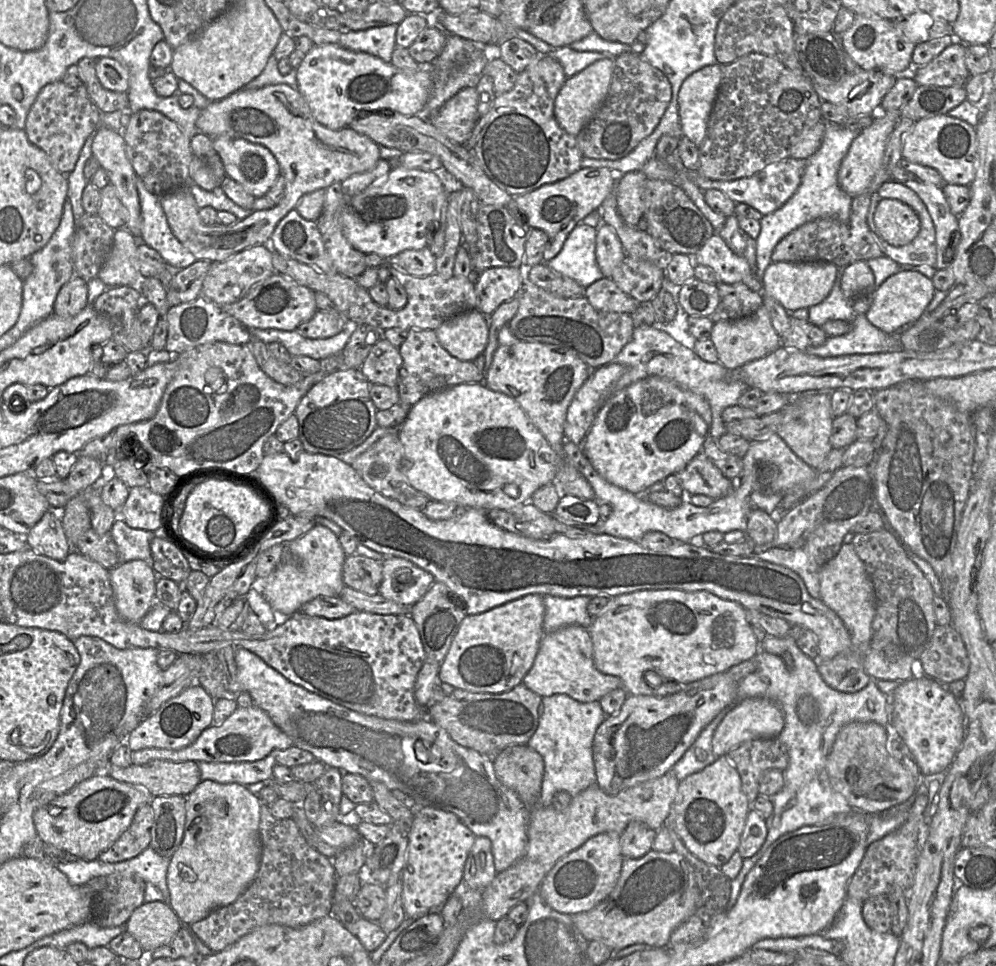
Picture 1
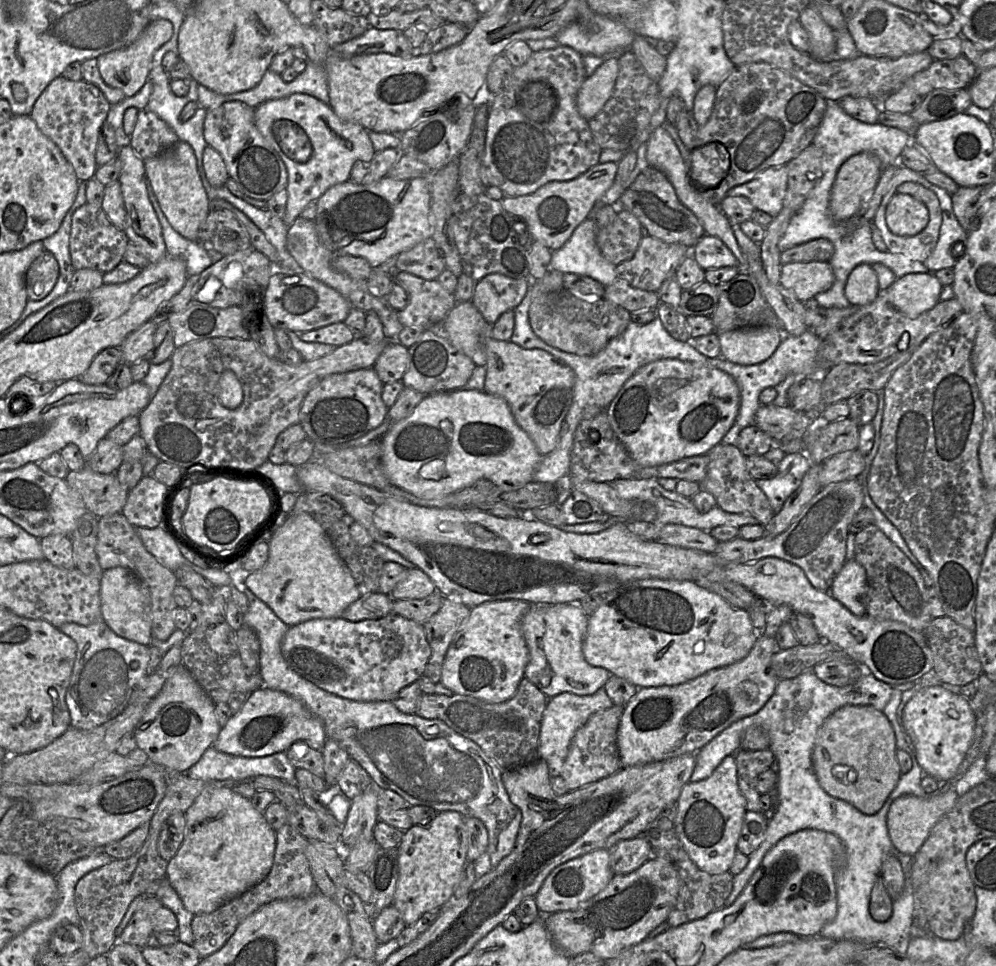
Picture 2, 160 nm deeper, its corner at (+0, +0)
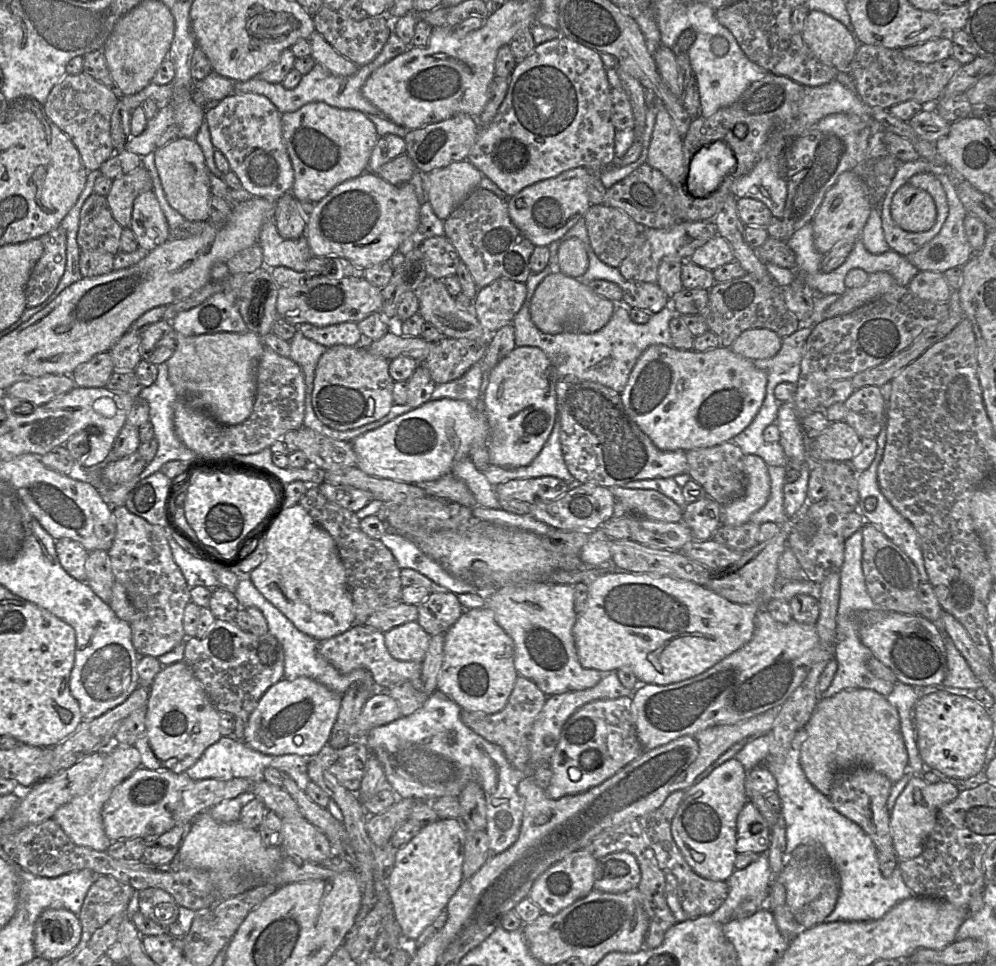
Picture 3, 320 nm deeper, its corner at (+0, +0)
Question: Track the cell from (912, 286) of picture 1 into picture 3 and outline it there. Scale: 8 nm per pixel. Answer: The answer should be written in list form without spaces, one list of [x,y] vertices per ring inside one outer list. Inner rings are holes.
[[[920,271],[907,287],[920,299],[939,303],[947,303],[954,290],[938,271]]]

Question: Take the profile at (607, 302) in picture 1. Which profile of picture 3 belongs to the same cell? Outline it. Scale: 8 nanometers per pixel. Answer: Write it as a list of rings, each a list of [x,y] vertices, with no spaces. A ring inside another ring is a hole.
[[[626,281],[621,289],[622,304],[628,308],[637,308],[655,314],[672,304],[672,300],[657,283]]]

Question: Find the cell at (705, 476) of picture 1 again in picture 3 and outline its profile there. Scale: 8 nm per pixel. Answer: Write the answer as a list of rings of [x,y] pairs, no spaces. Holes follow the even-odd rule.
[[[557,380],[557,416],[563,459],[581,484],[604,487],[687,473],[686,451],[662,451],[626,412],[620,393],[602,384],[582,381],[565,384]]]

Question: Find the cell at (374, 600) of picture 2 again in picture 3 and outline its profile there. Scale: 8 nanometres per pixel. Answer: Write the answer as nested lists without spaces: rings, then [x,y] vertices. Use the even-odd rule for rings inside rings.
[[[403,601],[386,606],[376,611],[366,620],[366,625],[386,633],[392,628],[407,622],[417,622],[418,605],[408,604]]]

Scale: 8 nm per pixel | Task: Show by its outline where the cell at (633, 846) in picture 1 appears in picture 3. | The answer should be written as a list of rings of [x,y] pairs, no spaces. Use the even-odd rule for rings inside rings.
[[[627,851],[613,852],[598,859],[593,890],[624,893],[636,888],[640,879],[641,871],[636,857]]]

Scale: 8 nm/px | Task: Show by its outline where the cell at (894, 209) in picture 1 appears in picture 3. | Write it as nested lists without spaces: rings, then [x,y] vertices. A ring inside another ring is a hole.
[[[907,183],[893,196],[891,216],[905,231],[927,232],[936,222],[937,209],[928,192]]]

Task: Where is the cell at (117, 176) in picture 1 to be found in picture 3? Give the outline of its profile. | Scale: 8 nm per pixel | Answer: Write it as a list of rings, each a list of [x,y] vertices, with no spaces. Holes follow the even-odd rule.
[[[145,191],[135,198],[129,228],[135,235],[138,248],[147,252],[169,240],[169,225],[152,191]]]

